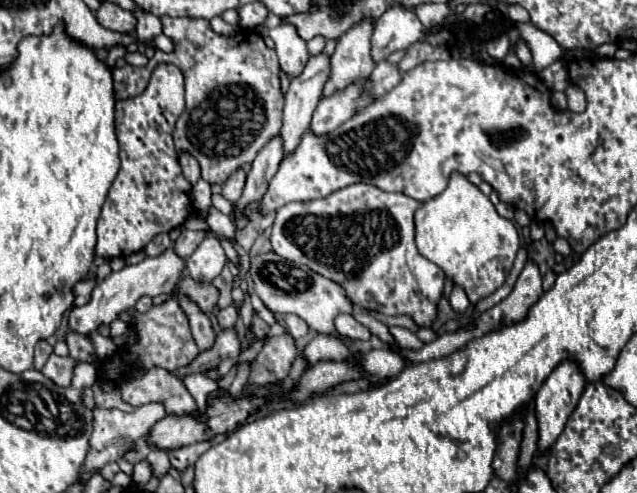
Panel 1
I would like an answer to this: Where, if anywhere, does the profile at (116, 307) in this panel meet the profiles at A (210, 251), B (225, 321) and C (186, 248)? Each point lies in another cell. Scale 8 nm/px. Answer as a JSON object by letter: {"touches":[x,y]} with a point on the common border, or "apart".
{"A":{"touches":[184,266]},"B":"apart","C":{"touches":[177,254]}}

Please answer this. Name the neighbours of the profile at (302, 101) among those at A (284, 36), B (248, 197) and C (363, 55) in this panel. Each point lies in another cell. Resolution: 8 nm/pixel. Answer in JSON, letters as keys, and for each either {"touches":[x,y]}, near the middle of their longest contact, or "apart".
{"A":{"touches":[302,69]},"B":{"touches":[281,144]},"C":{"touches":[327,78]}}

